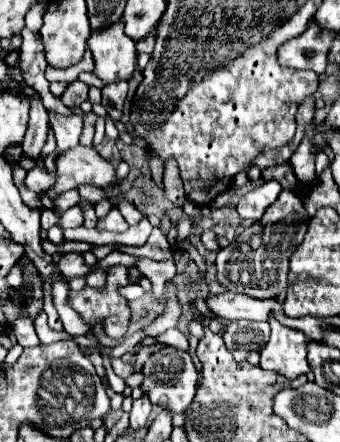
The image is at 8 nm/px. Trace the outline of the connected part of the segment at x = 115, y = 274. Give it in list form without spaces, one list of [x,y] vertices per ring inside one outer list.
[[[115,265],[115,267],[107,267],[107,279],[105,279],[105,287],[103,289],[93,289],[89,285],[83,287],[83,291],[71,291],[69,293],[69,305],[79,313],[79,317],[91,325],[93,329],[95,327],[101,327],[103,333],[111,339],[121,339],[125,337],[127,333],[127,327],[129,327],[129,321],[131,321],[131,309],[127,305],[127,299],[123,295],[119,295],[119,289],[129,285],[129,271],[127,267],[121,267],[121,265]]]

